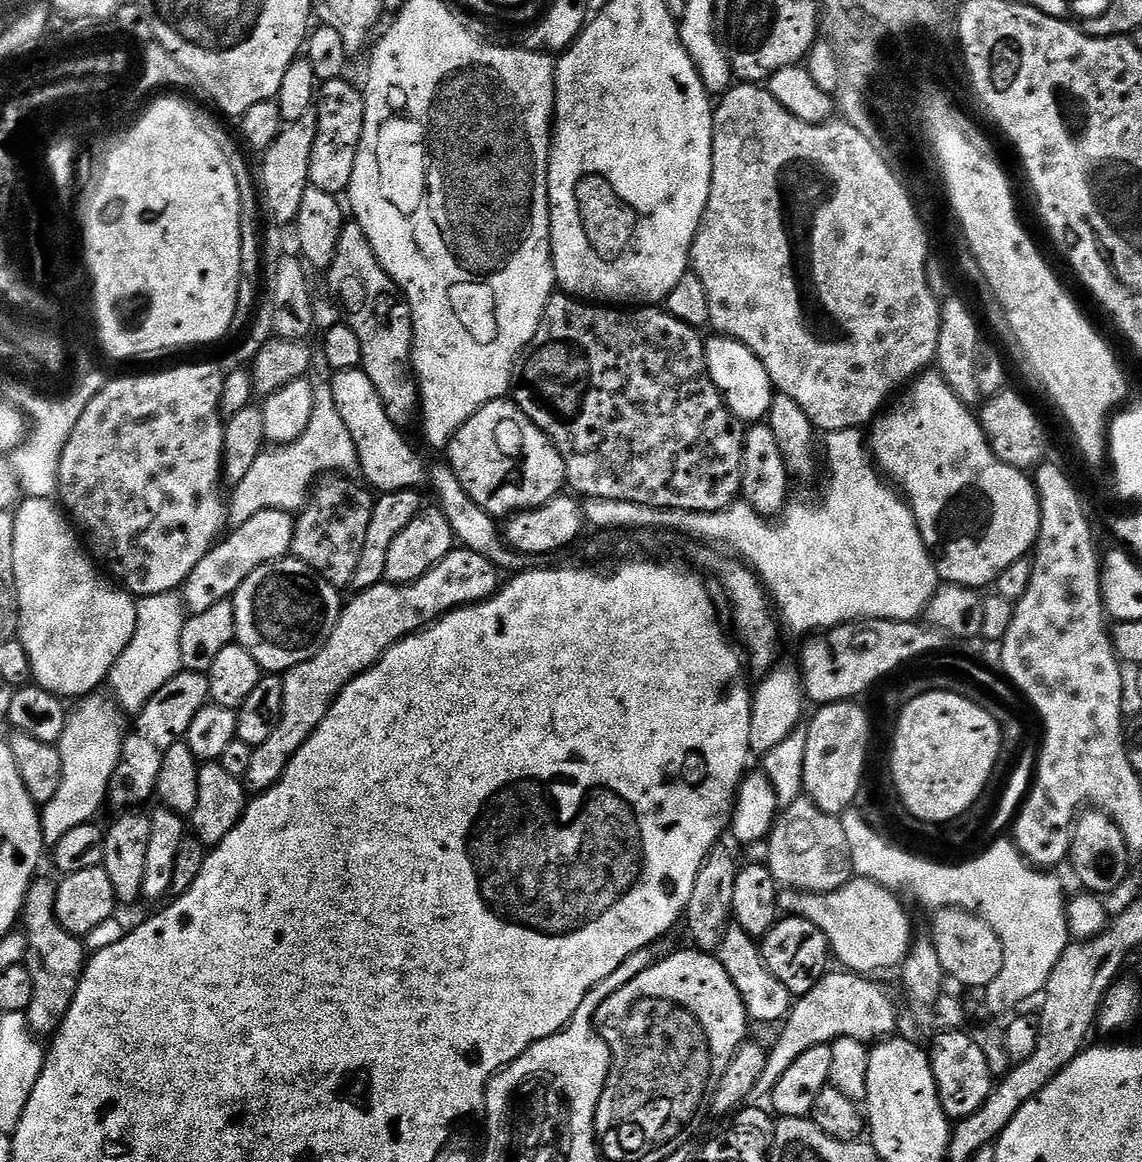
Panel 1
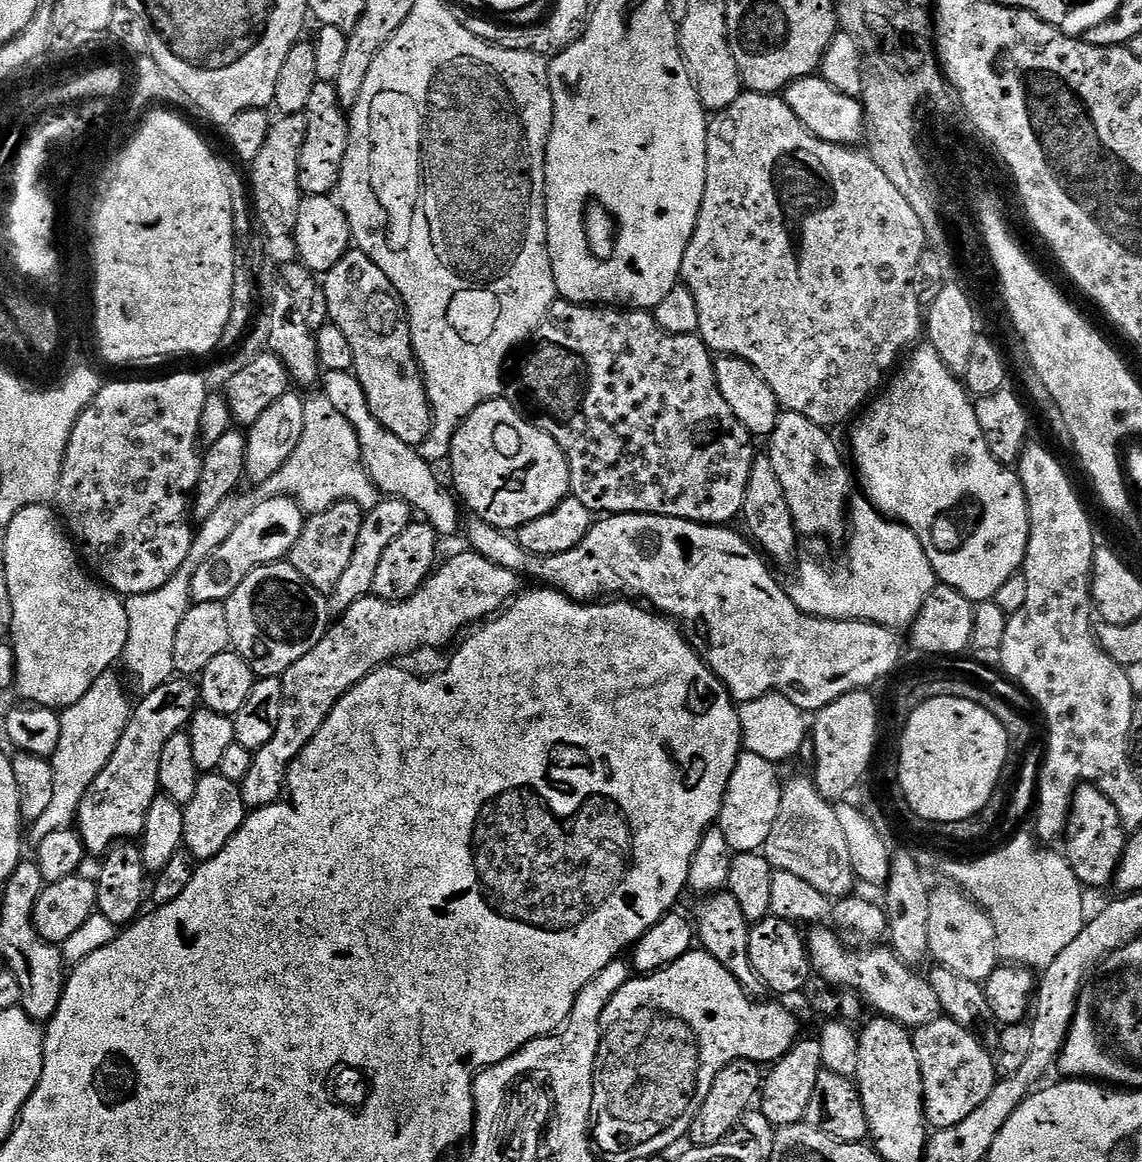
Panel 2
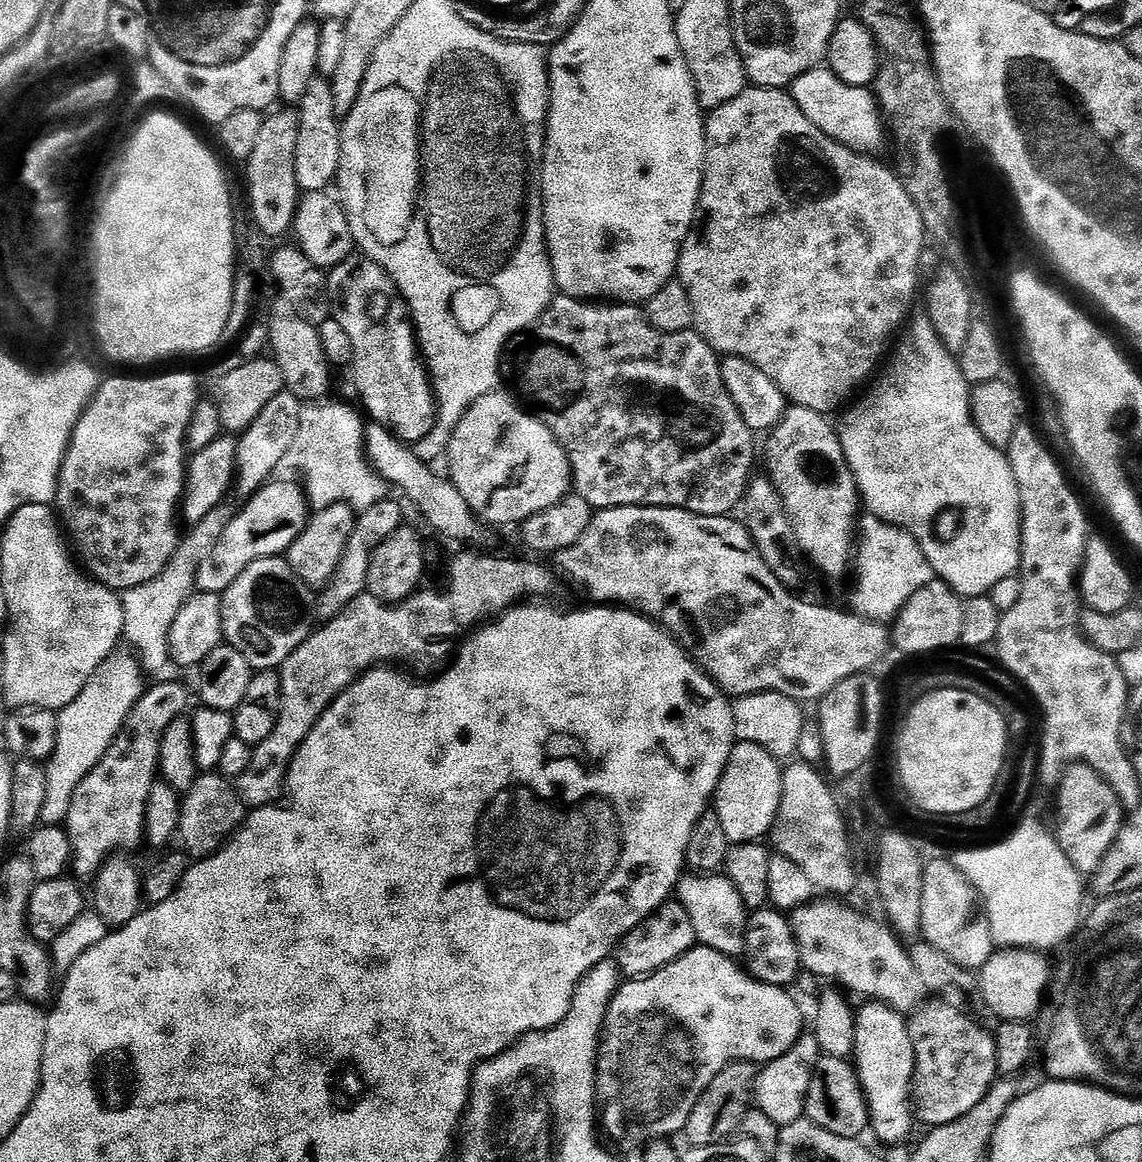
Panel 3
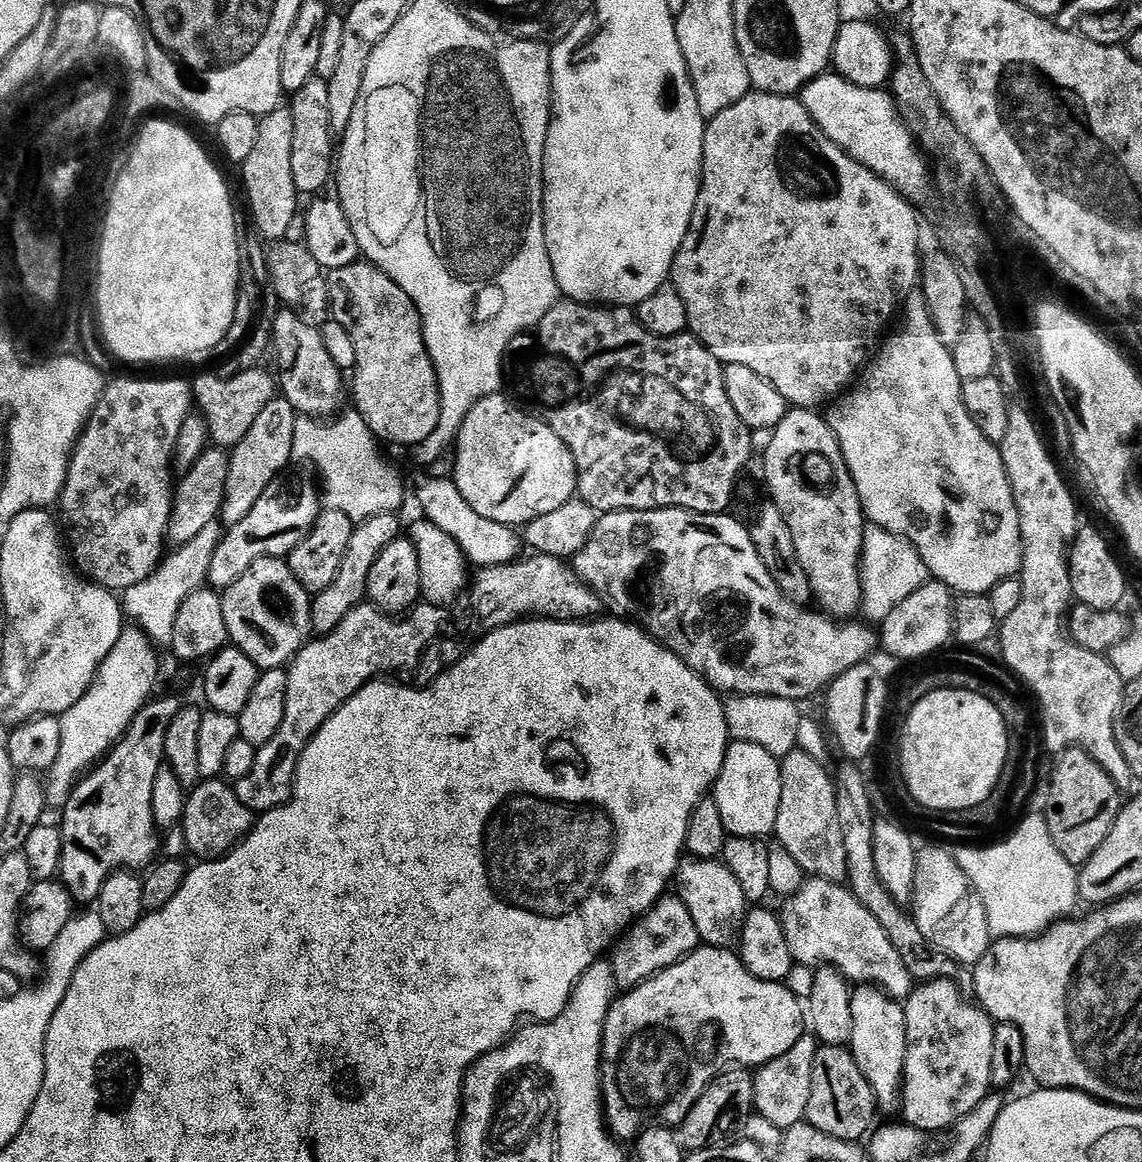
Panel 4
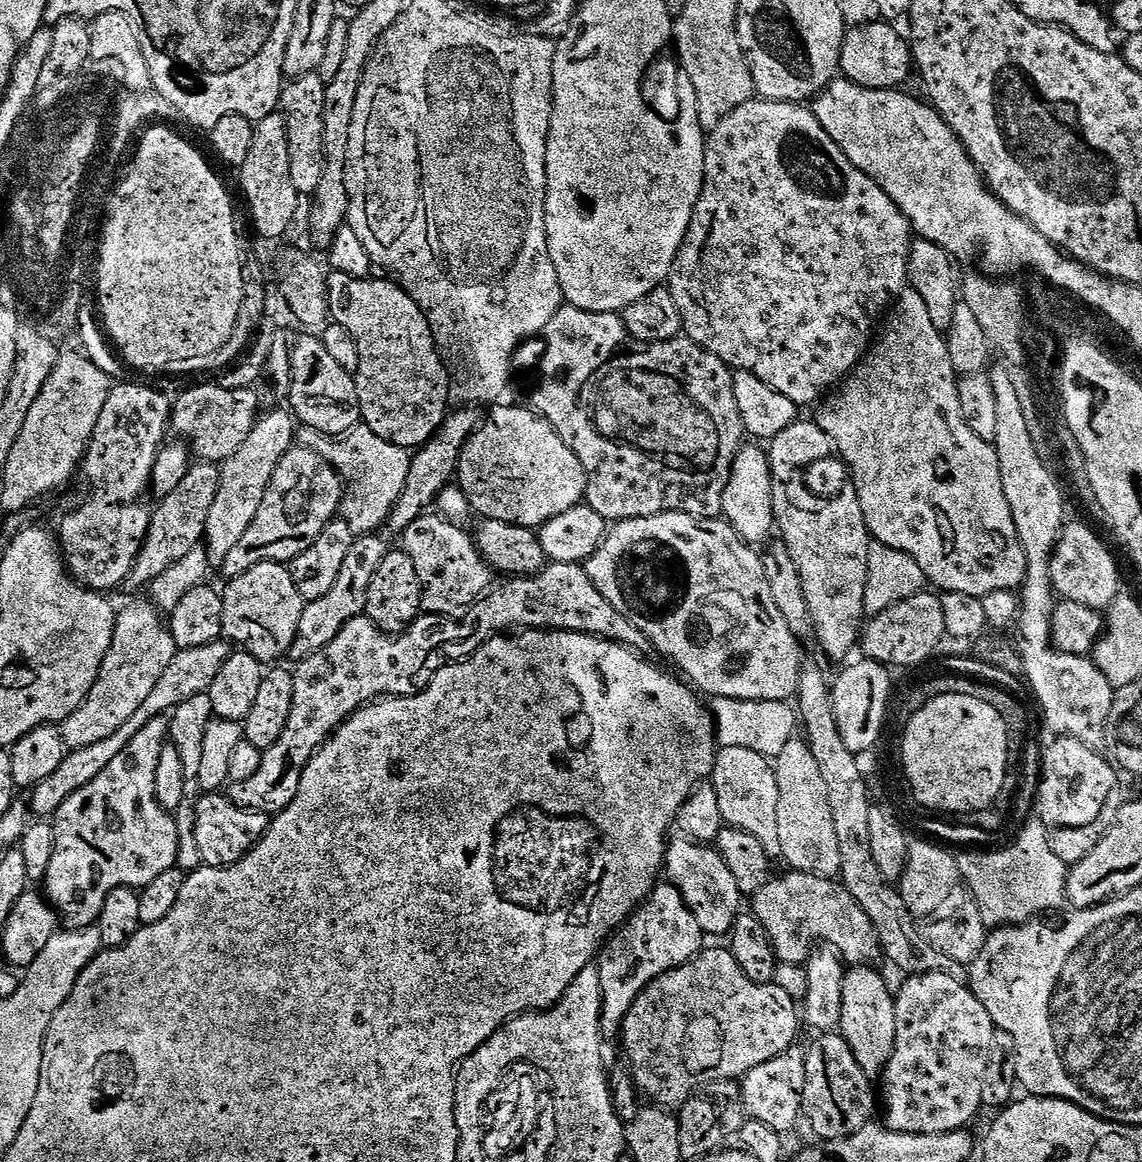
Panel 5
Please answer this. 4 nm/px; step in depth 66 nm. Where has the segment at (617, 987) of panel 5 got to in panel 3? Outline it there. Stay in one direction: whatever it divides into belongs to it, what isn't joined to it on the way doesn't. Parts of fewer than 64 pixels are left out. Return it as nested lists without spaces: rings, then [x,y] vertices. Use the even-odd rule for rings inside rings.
[[[669,902],[624,936],[615,949],[614,959],[625,981],[642,980],[660,968],[665,968],[667,964],[672,964],[679,956],[685,956],[691,948],[697,947],[697,944],[690,914],[686,914],[679,902]]]

